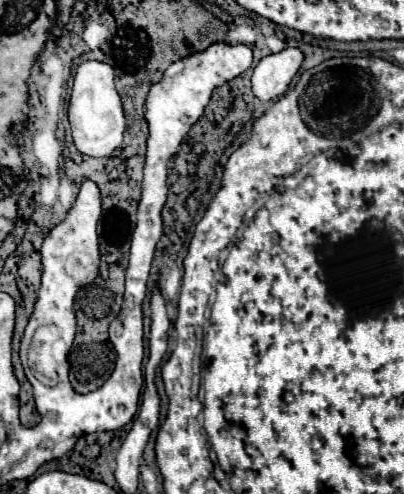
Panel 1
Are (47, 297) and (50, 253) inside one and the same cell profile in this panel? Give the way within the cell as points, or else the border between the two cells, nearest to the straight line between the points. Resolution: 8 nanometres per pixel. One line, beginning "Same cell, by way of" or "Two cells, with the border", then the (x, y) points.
Same cell, by way of (49, 297), (54, 266)

